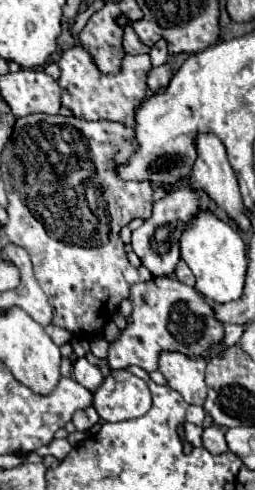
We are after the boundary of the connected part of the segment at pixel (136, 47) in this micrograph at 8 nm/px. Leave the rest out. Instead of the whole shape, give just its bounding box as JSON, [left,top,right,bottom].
[123,28,149,54]

